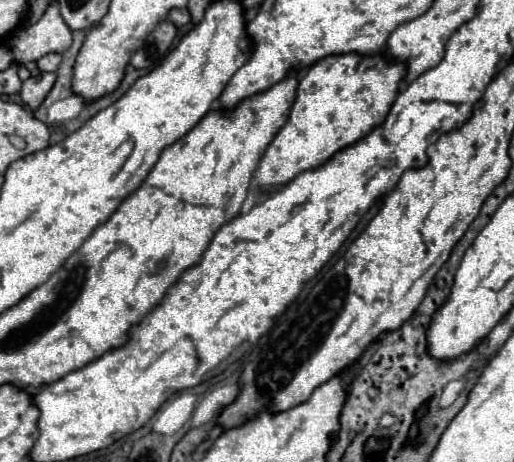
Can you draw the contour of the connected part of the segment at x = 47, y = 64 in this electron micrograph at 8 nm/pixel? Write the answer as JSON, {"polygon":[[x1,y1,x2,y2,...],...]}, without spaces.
{"polygon":[[47,53,47,55,43,55,43,57,37,61,37,67,39,67,41,71,57,71,59,63,61,63,61,55,59,55,59,53]]}

